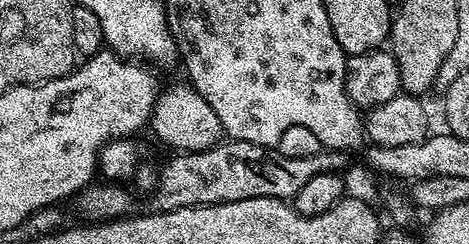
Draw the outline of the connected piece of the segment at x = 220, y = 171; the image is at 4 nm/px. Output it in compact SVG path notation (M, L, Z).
M234 139L232 141L222 141L216 147L212 147L210 151L190 151L188 153L177 153L172 156L174 159L166 165L161 171L161 176L157 179L157 188L153 191L153 196L150 197L149 203L154 212L159 211L174 211L175 209L183 209L184 207L213 207L217 203L230 203L231 201L247 201L255 197L267 197L269 200L284 199L286 201L292 200L295 193L299 193L299 189L303 189L303 185L307 185L307 181L311 181L311 177L316 175L324 175L329 172L341 173L344 172L345 159L347 159L346 152L343 151L327 151L322 150L320 155L315 157L283 157L277 150L267 147L260 147L254 143L247 141L239 141Z

